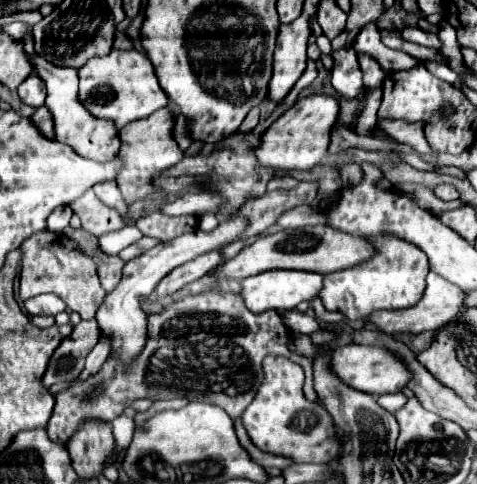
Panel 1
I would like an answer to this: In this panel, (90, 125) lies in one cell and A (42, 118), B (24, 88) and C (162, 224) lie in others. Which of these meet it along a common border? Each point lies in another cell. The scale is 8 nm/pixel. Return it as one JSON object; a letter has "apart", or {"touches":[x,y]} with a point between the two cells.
{"A":{"touches":[52,119]},"B":{"touches":[44,85]},"C":"apart"}

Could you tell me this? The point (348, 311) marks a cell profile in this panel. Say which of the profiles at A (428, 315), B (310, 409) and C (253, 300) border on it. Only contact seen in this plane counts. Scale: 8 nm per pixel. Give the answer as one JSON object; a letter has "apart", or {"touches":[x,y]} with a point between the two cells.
{"A":{"touches":[403,307]},"B":"apart","C":{"touches":[322,285]}}

